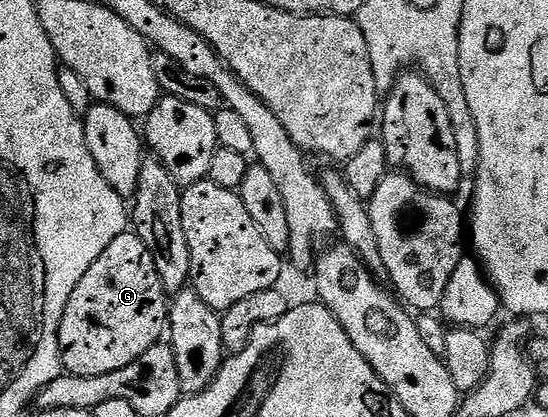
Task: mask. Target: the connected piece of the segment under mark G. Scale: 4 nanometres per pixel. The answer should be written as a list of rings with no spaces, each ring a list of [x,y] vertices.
[[[121,234],[84,272],[84,280],[76,284],[76,292],[64,308],[58,333],[63,371],[76,376],[104,376],[104,372],[128,368],[148,348],[159,345],[167,330],[168,295],[160,284],[156,264],[137,234]]]

